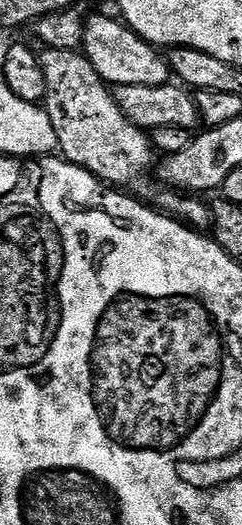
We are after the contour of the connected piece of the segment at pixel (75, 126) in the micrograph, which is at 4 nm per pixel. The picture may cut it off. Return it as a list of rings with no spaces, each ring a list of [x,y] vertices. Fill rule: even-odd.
[[[48,47],[40,50],[38,57],[45,73],[45,109],[49,113],[49,121],[53,121],[53,133],[57,133],[62,158],[119,189],[127,189],[150,167],[152,170],[157,155],[148,132],[133,125],[133,121],[121,113],[112,88],[104,83],[86,55]]]

